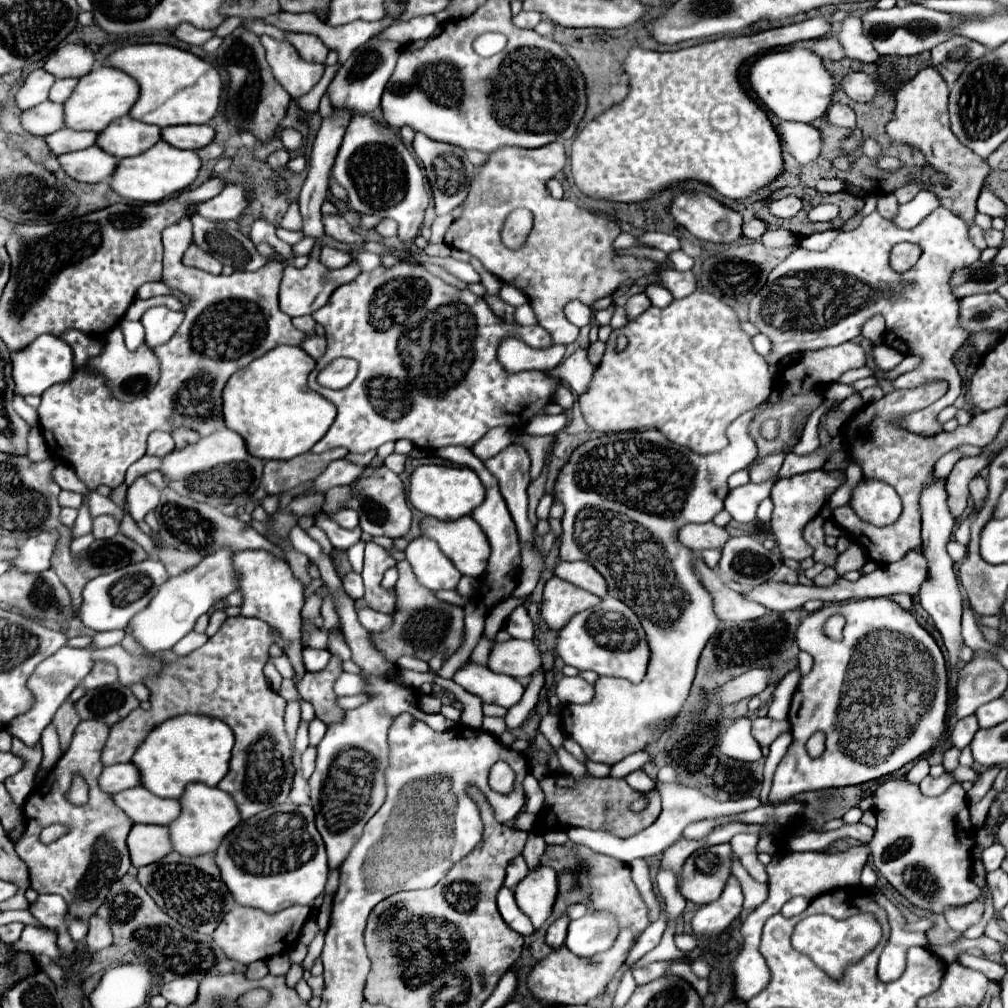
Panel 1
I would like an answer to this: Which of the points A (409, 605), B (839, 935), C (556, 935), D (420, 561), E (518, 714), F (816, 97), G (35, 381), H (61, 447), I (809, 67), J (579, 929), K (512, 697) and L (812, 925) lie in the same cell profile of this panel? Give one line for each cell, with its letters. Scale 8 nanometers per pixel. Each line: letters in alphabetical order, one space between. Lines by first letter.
A
B L
C
D
E
F I
G
H
J
K

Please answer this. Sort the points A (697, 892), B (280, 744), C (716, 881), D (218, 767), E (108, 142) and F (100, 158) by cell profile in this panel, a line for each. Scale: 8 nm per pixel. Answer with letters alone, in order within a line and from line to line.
A C
B
D
E
F

